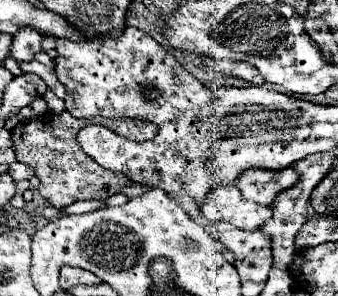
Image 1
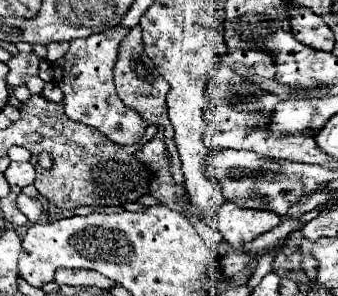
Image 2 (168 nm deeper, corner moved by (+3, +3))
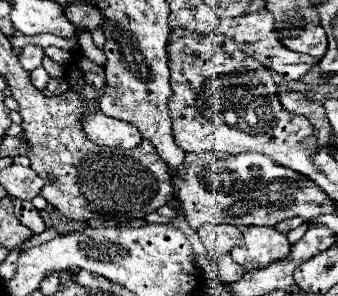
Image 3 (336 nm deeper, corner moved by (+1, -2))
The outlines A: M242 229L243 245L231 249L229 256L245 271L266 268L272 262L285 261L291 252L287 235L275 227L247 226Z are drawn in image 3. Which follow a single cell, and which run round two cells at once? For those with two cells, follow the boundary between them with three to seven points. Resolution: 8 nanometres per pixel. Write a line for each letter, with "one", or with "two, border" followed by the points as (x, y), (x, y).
A: one

